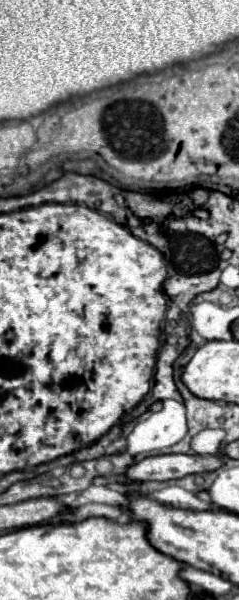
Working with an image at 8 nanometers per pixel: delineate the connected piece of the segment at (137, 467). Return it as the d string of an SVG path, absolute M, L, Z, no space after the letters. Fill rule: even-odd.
M157 455L157 457L145 457L127 467L125 477L135 481L173 481L193 473L215 471L219 465L221 465L219 457Z

